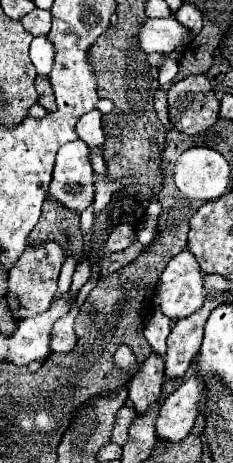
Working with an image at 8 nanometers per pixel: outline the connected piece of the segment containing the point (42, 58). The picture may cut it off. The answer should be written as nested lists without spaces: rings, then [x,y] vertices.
[[[44,34],[44,36],[36,36],[30,46],[32,46],[32,56],[30,58],[32,58],[32,64],[36,66],[38,76],[50,74],[52,64],[54,64],[54,54],[56,54],[54,44]]]

